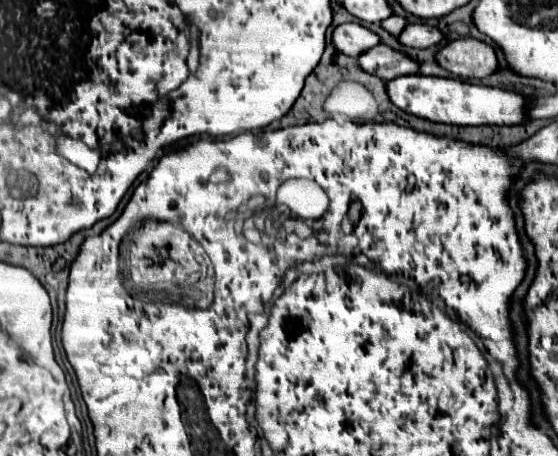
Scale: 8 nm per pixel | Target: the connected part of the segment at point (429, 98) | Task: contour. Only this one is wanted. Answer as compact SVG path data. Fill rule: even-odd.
M406 74L406 76L384 82L384 86L394 106L418 118L426 118L430 122L482 126L482 124L516 124L516 122L528 120L524 118L524 108L528 106L528 98L516 92L500 90L500 88L468 84L468 82L452 80L452 78L422 76L422 74Z

